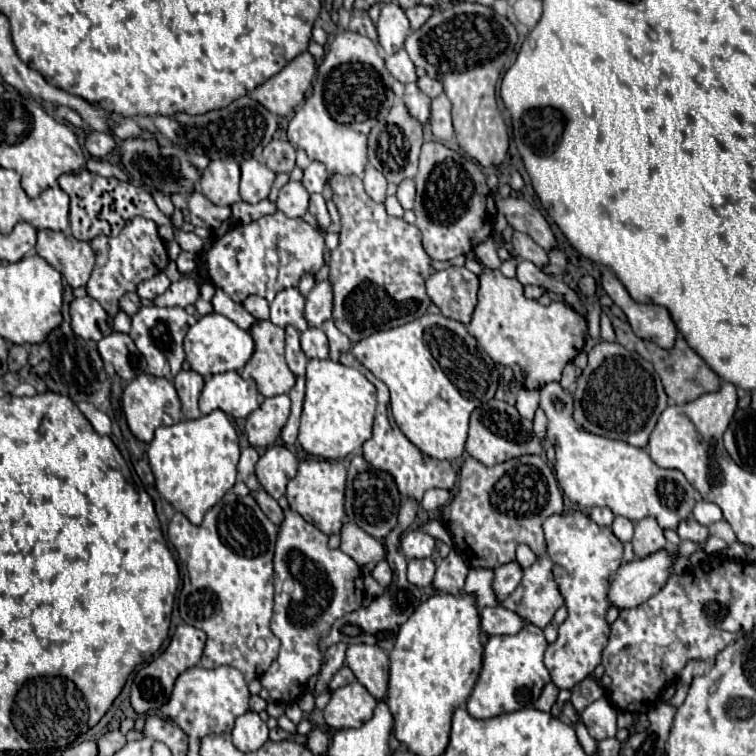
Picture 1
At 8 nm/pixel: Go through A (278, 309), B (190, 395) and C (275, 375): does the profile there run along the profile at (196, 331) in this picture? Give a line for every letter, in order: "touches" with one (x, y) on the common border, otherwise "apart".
A: apart
B: touches (198, 372)
C: touches (252, 351)

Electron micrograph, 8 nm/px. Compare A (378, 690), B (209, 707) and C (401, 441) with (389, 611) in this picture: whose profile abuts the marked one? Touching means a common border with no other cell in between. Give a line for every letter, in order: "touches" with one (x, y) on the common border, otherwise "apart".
A: touches (370, 644)
B: apart
C: touches (411, 499)

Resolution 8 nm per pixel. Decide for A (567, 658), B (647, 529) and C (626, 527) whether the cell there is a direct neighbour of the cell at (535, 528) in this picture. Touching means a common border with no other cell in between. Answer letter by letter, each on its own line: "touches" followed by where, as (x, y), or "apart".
A: touches (543, 530)
B: apart
C: apart

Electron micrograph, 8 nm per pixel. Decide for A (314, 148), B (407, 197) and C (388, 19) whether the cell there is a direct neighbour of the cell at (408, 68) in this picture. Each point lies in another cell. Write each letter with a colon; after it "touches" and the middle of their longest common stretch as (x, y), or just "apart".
A: touches (388, 70)
B: apart
C: touches (393, 52)

